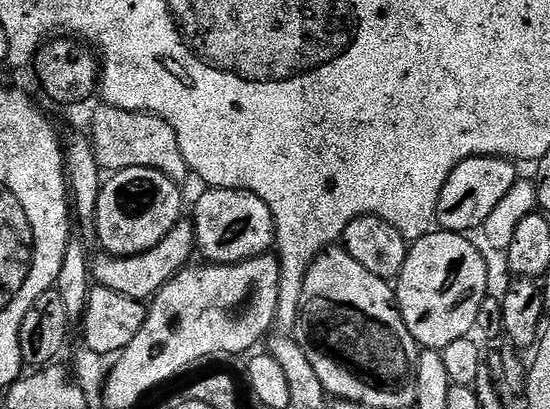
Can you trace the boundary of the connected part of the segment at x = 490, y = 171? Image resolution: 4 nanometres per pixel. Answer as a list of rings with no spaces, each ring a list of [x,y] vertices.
[[[479,155],[473,159],[462,161],[450,173],[446,185],[442,185],[442,197],[438,197],[438,209],[436,210],[436,223],[441,231],[455,231],[457,233],[472,233],[472,230],[483,228],[486,217],[494,213],[498,201],[510,193],[510,189],[517,186],[516,179],[517,164],[510,159],[500,159],[496,155]]]

